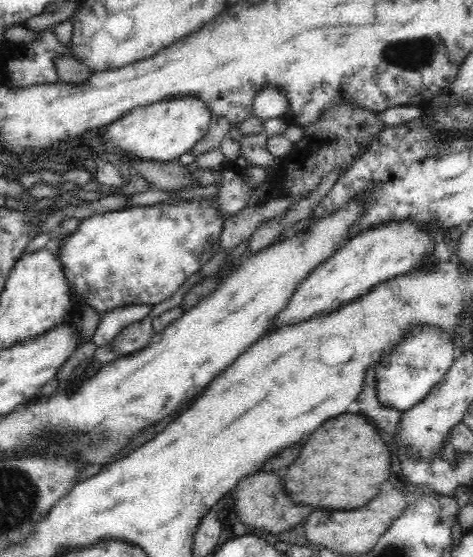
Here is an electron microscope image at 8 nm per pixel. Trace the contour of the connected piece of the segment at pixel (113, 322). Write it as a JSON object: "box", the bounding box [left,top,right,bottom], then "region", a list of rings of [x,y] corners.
{"box":[91,304,152,348],"region":[[[146,304],[130,305],[129,307],[118,307],[102,313],[97,328],[91,337],[93,344],[96,345],[96,348],[111,344],[111,341],[115,340],[115,337],[126,326],[147,317],[152,307],[152,305]]]}

